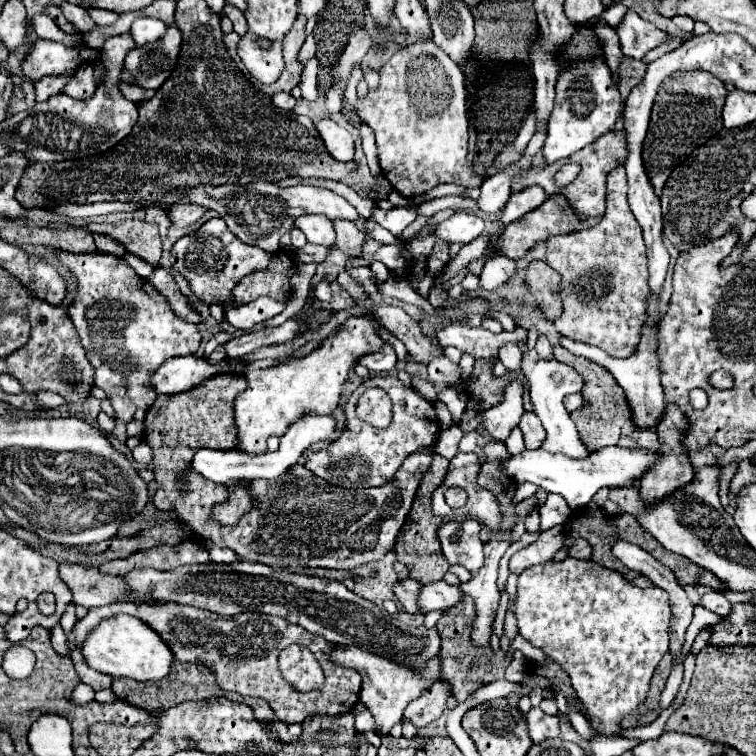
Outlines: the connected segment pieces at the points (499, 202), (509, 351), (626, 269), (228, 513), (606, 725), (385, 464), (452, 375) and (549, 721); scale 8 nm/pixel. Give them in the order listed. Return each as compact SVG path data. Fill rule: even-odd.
M534 133L534 137L530 139L530 143L528 143L528 147L526 147L526 151L522 155L522 159L518 159L516 163L504 167L500 173L484 179L482 193L478 197L482 213L496 213L508 203L510 193L512 193L512 179L530 169L534 155L544 145L544 137L546 137L546 133Z
M504 345L500 353L500 363L510 371L510 373L520 373L522 367L522 349L516 345Z
M618 161L616 167L608 173L604 219L590 229L546 239L546 263L562 275L564 313L554 323L556 331L560 331L564 337L572 341L582 341L582 343L600 347L610 357L630 357L632 353L636 353L642 327L648 319L646 307L648 307L648 297L650 297L650 285L648 285L646 245L642 237L642 227L638 225L638 221L634 221L634 215L630 213L626 191L628 191L628 185L626 185L624 165Z
M240 479L240 481L234 481L224 487L228 489L228 497L224 503L218 503L212 507L212 517L220 525L234 527L234 525L238 525L240 517L246 515L254 507L256 497L252 495L248 479Z
M566 557L562 561L550 559L524 569L518 577L518 591L512 601L520 635L542 649L546 657L556 661L568 673L576 697L586 709L590 727L600 737L620 737L620 721L644 703L652 673L668 653L668 593L658 587L640 589L628 583L620 573L594 561Z
M386 375L386 377L374 377L364 381L346 401L346 429L340 435L340 439L336 439L332 445L312 453L306 459L306 469L310 469L314 475L318 475L320 479L332 483L332 485L340 485L346 489L356 489L356 487L378 487L384 485L386 481L390 481L390 477L394 477L394 473L398 471L400 463L414 451L418 451L418 447L428 447L434 443L436 433L438 433L438 419L436 419L436 411L434 405L430 401L426 401L422 395L418 395L414 389L404 387L402 381L398 377ZM368 387L380 387L384 389L394 405L394 419L390 423L390 427L386 429L376 429L368 423L364 423L358 415L356 415L356 403L358 397L368 389Z
M440 357L428 365L428 379L440 385L456 385L460 377L460 367L454 365L448 357Z
M532 707L526 713L526 721L528 721L530 739L534 743L542 743L546 739L554 739L554 737L560 735L560 721L558 721L558 717L544 713L540 707Z

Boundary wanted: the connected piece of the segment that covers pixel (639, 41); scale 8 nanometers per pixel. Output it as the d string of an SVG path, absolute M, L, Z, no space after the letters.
M628 11L618 25L618 37L622 53L626 57L642 59L650 49L666 43L670 39L670 33L654 27L648 21L642 21L634 11Z

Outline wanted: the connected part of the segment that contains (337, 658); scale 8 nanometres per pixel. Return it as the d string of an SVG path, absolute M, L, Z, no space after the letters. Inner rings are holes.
M330 645L330 659L336 665L350 669L356 669L362 675L362 689L360 689L360 701L368 707L368 711L376 719L376 733L388 733L392 725L402 721L402 713L406 705L414 699L420 697L424 689L428 689L434 681L440 679L440 665L438 657L422 669L422 673L414 673L414 669L406 669L400 665L394 665L392 661L386 661L384 657L376 657L368 649L356 647L356 645ZM378 659L378 661L376 661Z

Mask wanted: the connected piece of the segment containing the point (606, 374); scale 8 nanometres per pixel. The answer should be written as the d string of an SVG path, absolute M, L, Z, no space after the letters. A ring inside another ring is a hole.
M554 347L554 359L558 359L560 363L566 363L566 365L572 365L574 369L578 369L578 373L582 373L582 377L586 377L586 385L582 389L584 407L580 411L574 411L572 419L574 419L580 439L584 441L588 451L594 451L594 449L606 447L606 445L616 445L622 435L632 435L636 431L626 395L624 395L622 387L614 381L614 377L610 377L610 371L602 369L600 365L596 365L584 357L572 355L564 347Z

